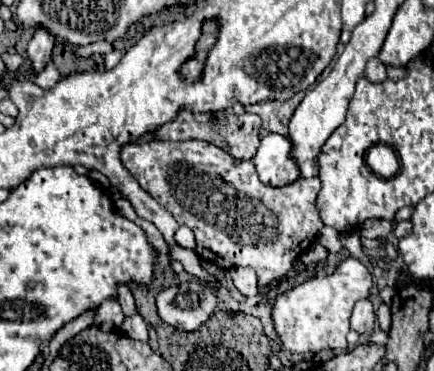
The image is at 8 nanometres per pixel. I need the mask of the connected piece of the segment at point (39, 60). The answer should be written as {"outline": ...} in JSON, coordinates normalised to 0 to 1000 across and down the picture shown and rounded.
{"outline":[[[90,75],[62,124],[62,162],[71,167],[71,194],[85,199],[118,162],[118,140],[127,124],[127,97],[104,75]]]}

